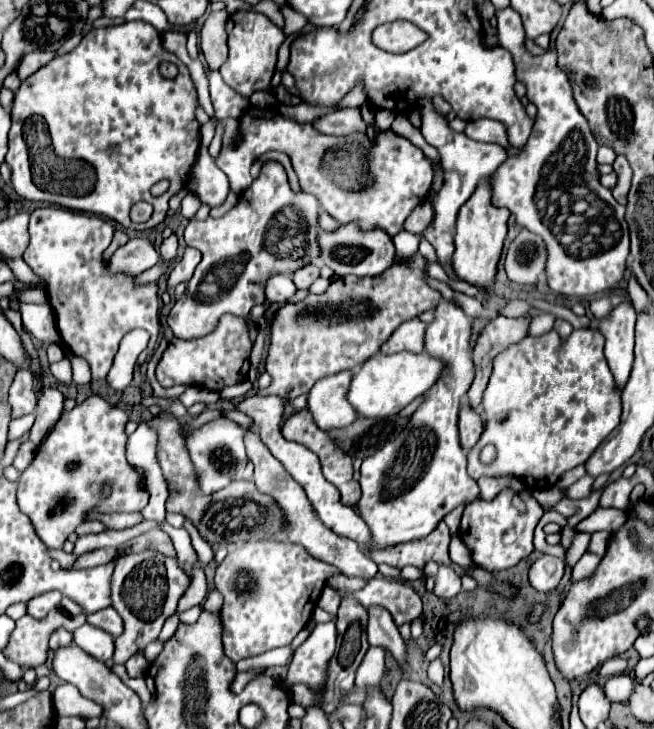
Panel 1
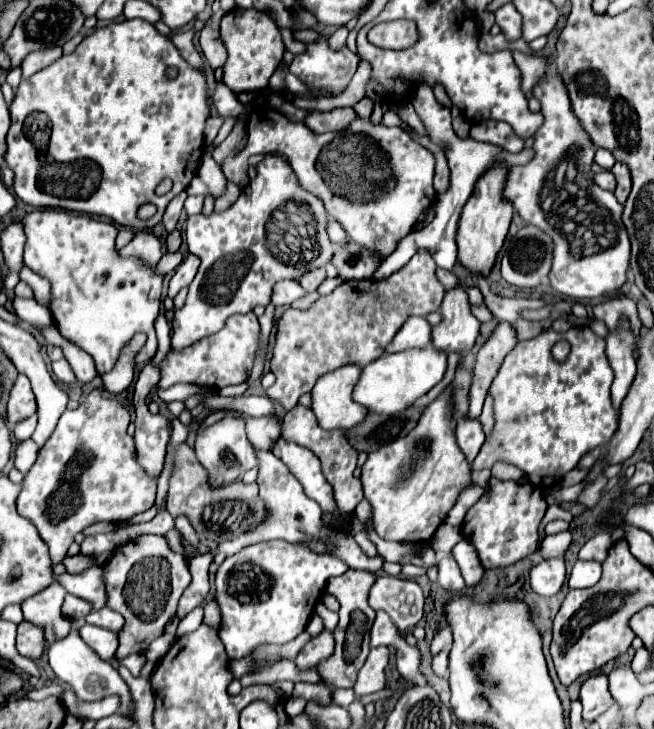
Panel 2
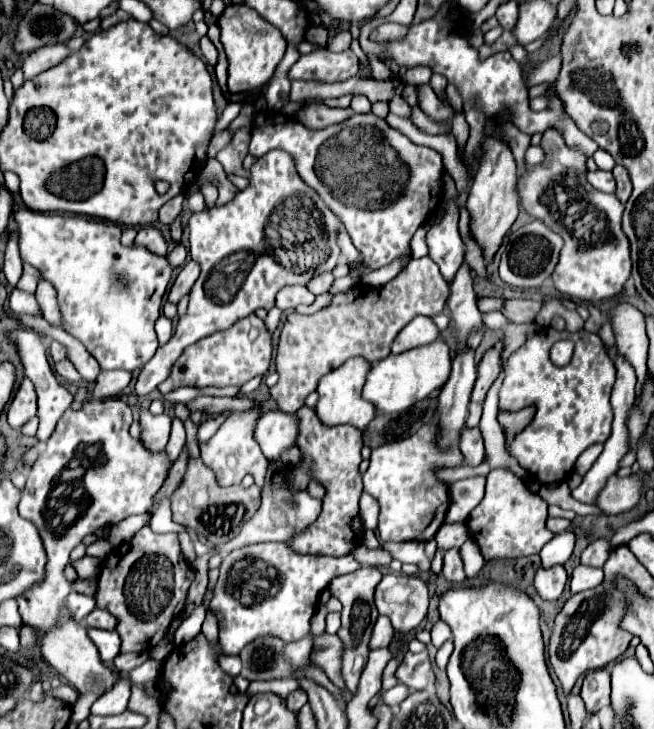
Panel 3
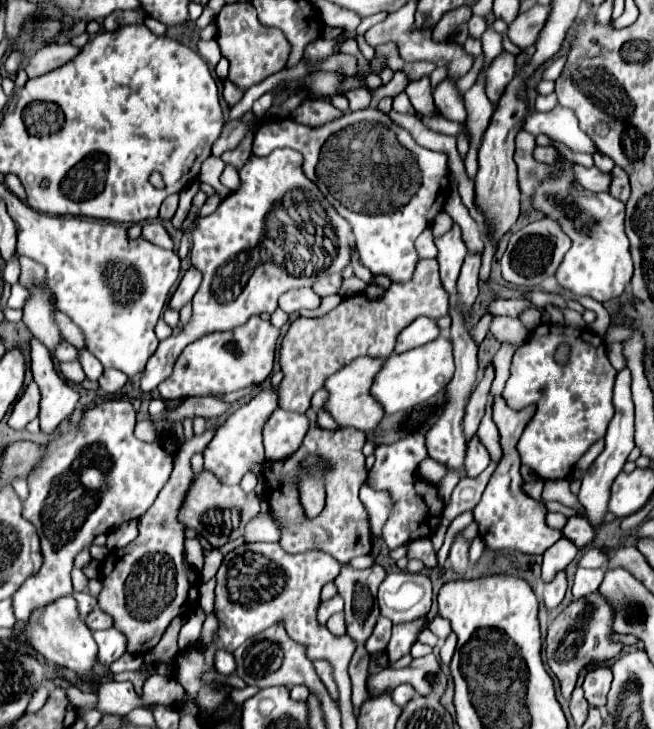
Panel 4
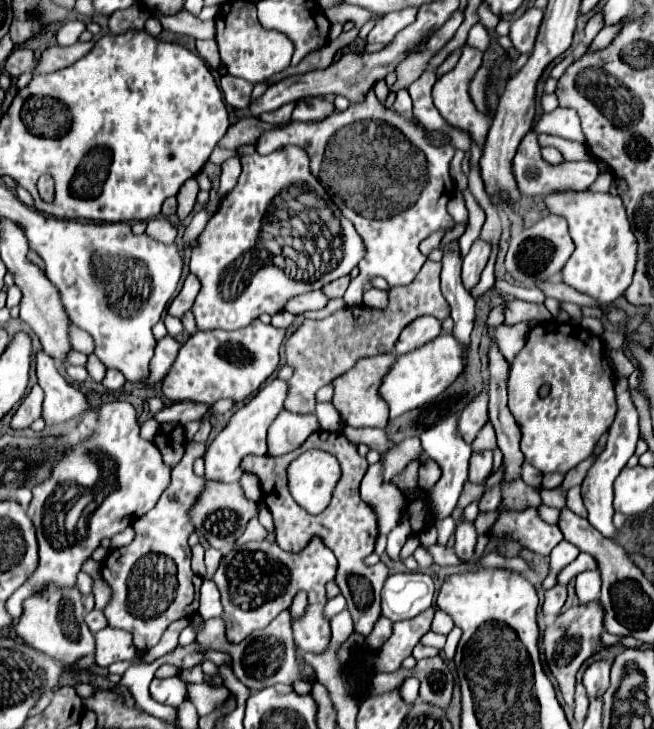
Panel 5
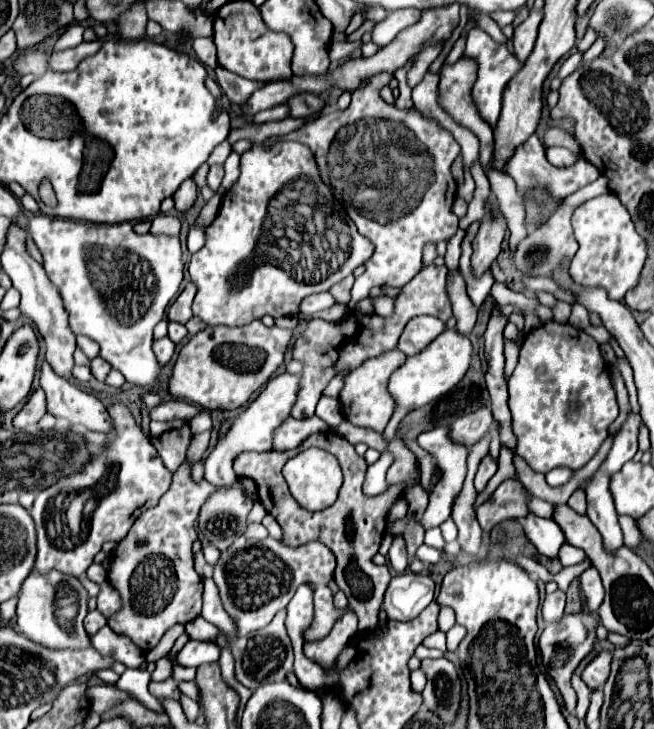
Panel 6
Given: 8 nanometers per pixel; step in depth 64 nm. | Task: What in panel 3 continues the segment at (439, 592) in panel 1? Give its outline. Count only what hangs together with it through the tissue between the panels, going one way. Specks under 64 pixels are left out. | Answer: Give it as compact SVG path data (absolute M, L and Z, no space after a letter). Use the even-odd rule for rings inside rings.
M450 548L450 550L446 550L442 574L444 574L450 582L456 582L456 584L460 584L460 582L466 578L466 574L464 574L464 562L462 562L462 556L460 556L460 548Z

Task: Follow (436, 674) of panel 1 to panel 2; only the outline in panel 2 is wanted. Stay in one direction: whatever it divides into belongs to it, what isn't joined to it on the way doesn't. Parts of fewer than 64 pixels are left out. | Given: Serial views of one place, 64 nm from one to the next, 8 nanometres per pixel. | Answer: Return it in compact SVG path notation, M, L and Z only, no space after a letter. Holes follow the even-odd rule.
M444 648L440 654L436 654L434 656L434 660L432 660L432 668L434 668L434 672L438 674L438 676L446 676L448 674L448 652L450 652L450 648Z

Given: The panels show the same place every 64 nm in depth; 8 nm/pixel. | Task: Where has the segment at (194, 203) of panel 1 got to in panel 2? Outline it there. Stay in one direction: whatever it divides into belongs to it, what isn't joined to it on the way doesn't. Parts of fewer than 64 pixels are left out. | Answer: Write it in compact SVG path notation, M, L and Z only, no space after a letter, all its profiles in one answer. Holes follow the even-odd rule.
M188 196L186 198L186 204L184 204L184 210L192 216L192 214L198 214L202 212L202 202L204 202L204 196Z

